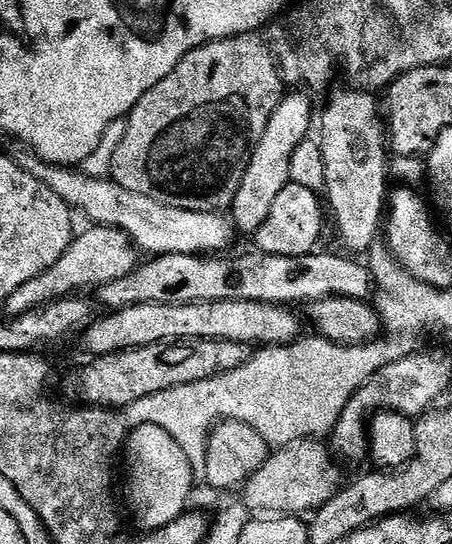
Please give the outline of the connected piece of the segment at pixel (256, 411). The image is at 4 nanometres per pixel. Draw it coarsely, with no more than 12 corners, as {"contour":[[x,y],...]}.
{"contour":[[409,332],[320,334],[123,410],[205,470],[209,433],[251,426],[274,449],[328,437]]}

